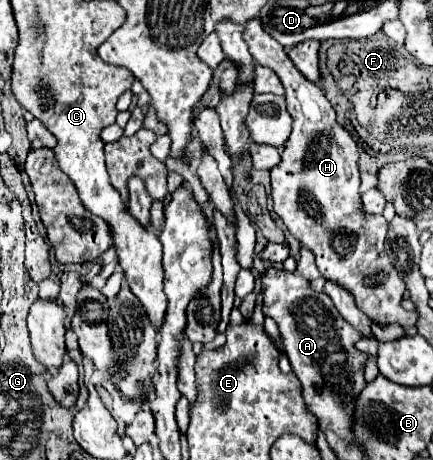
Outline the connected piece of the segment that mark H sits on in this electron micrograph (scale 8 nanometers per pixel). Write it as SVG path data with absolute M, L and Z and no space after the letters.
M253 18L245 24L243 34L251 56L257 60L257 64L271 68L279 80L285 86L285 98L287 98L287 110L293 116L293 132L289 140L285 142L285 150L281 152L281 162L271 168L271 198L273 198L273 210L279 214L287 230L301 242L301 246L309 248L315 254L317 268L321 276L325 276L331 282L339 282L341 286L347 286L351 290L355 304L361 312L367 314L377 324L401 324L405 330L405 336L417 334L417 312L407 312L401 306L405 282L399 278L397 270L391 266L387 254L385 254L385 238L387 238L387 220L379 214L363 214L363 202L359 194L359 150L351 134L337 124L335 110L323 90L307 82L303 74L295 68L295 64L285 54L285 48L279 46L261 26L259 18Z

